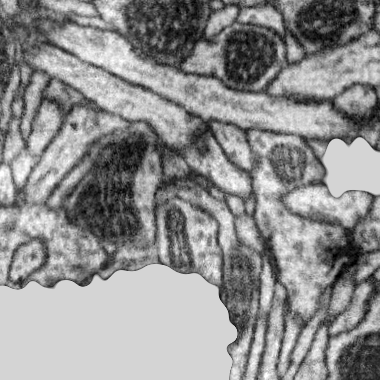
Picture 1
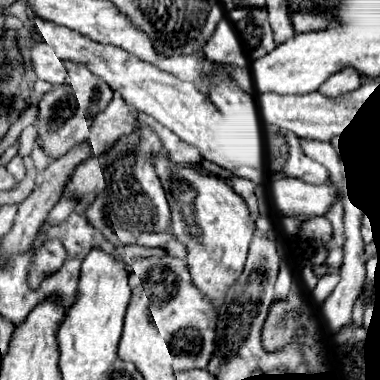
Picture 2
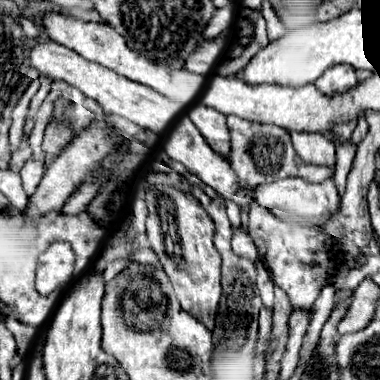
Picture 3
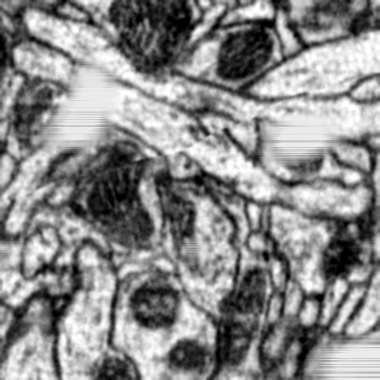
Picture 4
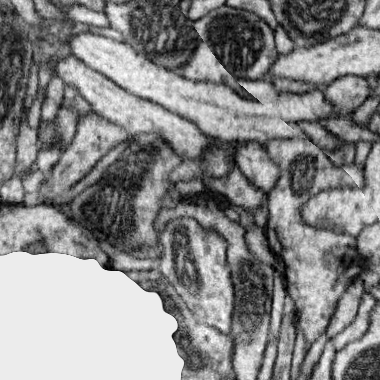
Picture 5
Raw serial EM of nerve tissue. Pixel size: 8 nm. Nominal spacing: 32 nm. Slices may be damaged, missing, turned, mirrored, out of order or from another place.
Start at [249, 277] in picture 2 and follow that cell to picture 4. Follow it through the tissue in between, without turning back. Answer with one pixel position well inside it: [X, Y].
[243, 324]

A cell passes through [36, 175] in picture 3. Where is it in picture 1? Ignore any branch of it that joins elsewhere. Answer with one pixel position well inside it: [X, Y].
[21, 167]

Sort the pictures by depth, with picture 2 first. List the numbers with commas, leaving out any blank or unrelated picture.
2, 4, 3, 1, 5

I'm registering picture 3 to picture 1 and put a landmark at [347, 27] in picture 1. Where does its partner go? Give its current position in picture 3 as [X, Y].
[326, 6]

